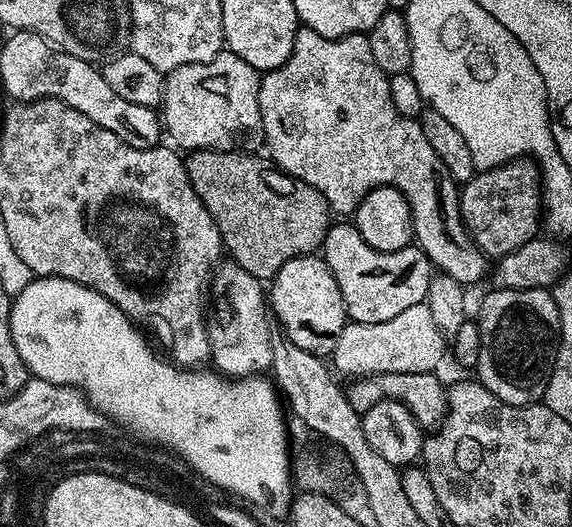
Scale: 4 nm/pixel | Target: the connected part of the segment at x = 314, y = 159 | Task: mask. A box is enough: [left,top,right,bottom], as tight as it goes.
[261,26,488,285]

